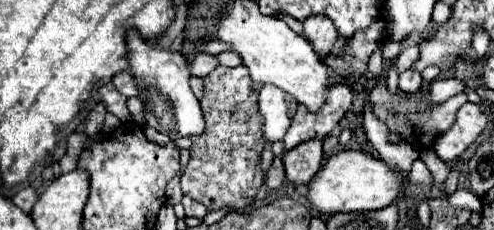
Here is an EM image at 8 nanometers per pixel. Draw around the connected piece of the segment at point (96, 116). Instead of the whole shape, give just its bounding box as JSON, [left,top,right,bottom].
[84,103,106,137]

